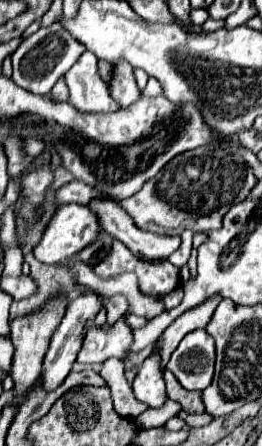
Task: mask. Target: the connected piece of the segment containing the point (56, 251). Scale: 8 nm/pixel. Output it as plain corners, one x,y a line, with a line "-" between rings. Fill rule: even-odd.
62,204
54,218
50,220
40,244
34,248
34,256
44,262
44,264
58,264
64,262
68,258
72,258
74,254
78,254
80,250
84,250
86,246
90,246
92,242
96,242
100,232
98,226
98,216
84,204

